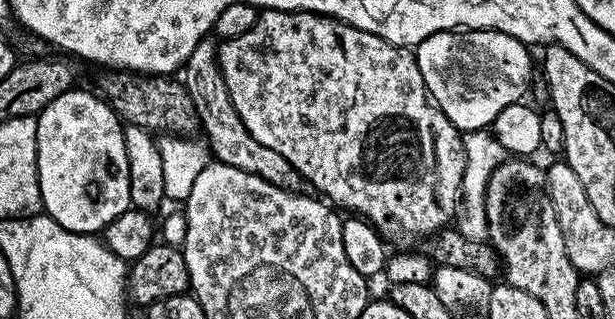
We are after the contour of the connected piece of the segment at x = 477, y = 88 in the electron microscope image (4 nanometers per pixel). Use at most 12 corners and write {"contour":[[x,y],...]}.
{"contour":[[491,29],[416,46],[430,100],[485,130],[527,96],[522,41]]}

